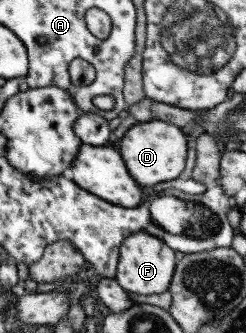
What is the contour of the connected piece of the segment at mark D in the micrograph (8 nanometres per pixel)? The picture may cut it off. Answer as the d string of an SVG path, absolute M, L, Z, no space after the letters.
M161 120L131 125L115 148L120 153L131 178L141 186L152 186L179 177L187 158L187 140L181 127Z

